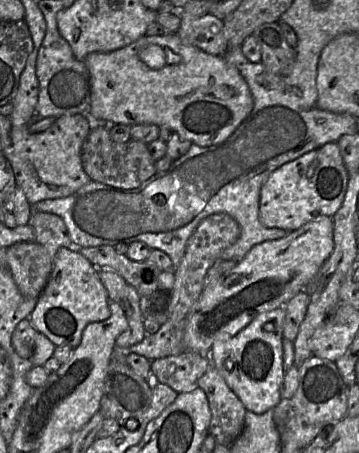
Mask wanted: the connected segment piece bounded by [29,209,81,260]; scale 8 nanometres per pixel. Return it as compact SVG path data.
M32 209L29 224L34 229L34 241L43 245L53 260L62 247L81 252L81 246L70 239L65 222L60 216Z

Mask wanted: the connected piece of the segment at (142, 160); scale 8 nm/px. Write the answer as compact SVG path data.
M110 126L90 130L82 145L81 160L91 180L122 189L138 188L157 173L156 161L147 144L132 138L127 142L117 143L111 138Z

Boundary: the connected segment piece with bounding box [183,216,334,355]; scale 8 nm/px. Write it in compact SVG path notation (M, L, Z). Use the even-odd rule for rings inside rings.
M318 216L278 240L253 246L234 268L225 272L214 286L204 287L186 316L183 343L185 351L208 355L213 343L230 338L243 330L257 315L284 306L297 293L304 291L334 248L333 219Z

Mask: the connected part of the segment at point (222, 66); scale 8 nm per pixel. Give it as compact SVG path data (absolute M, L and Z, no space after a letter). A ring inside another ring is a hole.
M176 34L161 36L144 35L129 45L112 52L92 52L83 60L93 83L90 115L95 119L115 124L155 124L177 132L191 143L201 147L219 144L226 140L249 115L253 98L249 87L236 67L229 64L224 56L215 56L184 43ZM148 45L170 49L180 56L176 64L166 64L153 69L140 58L140 51Z

